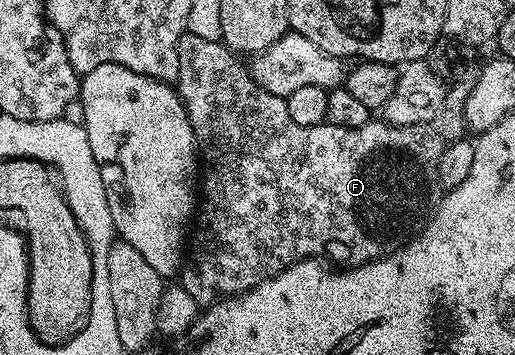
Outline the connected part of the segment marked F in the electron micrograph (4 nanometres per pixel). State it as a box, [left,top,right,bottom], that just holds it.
[176,31,471,306]

